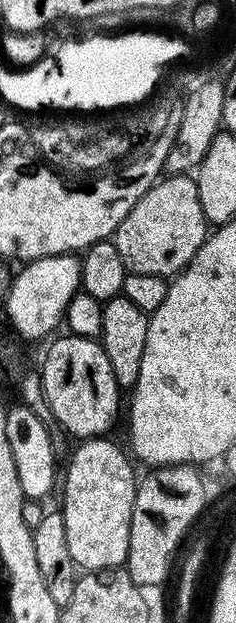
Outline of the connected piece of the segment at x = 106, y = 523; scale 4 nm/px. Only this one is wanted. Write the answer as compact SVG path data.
M85 438L82 442L79 442L77 448L73 448L71 455L69 456L68 469L66 471L66 479L62 481L62 489L64 485L64 499L62 506L60 506L60 512L63 515L63 523L66 524L66 543L69 544L70 555L74 559L77 568L84 571L96 572L98 570L121 568L128 560L129 553L129 537L130 537L130 519L133 515L134 499L136 498L136 487L138 484L138 475L134 473L132 467L133 462L131 458L112 441L111 438Z

